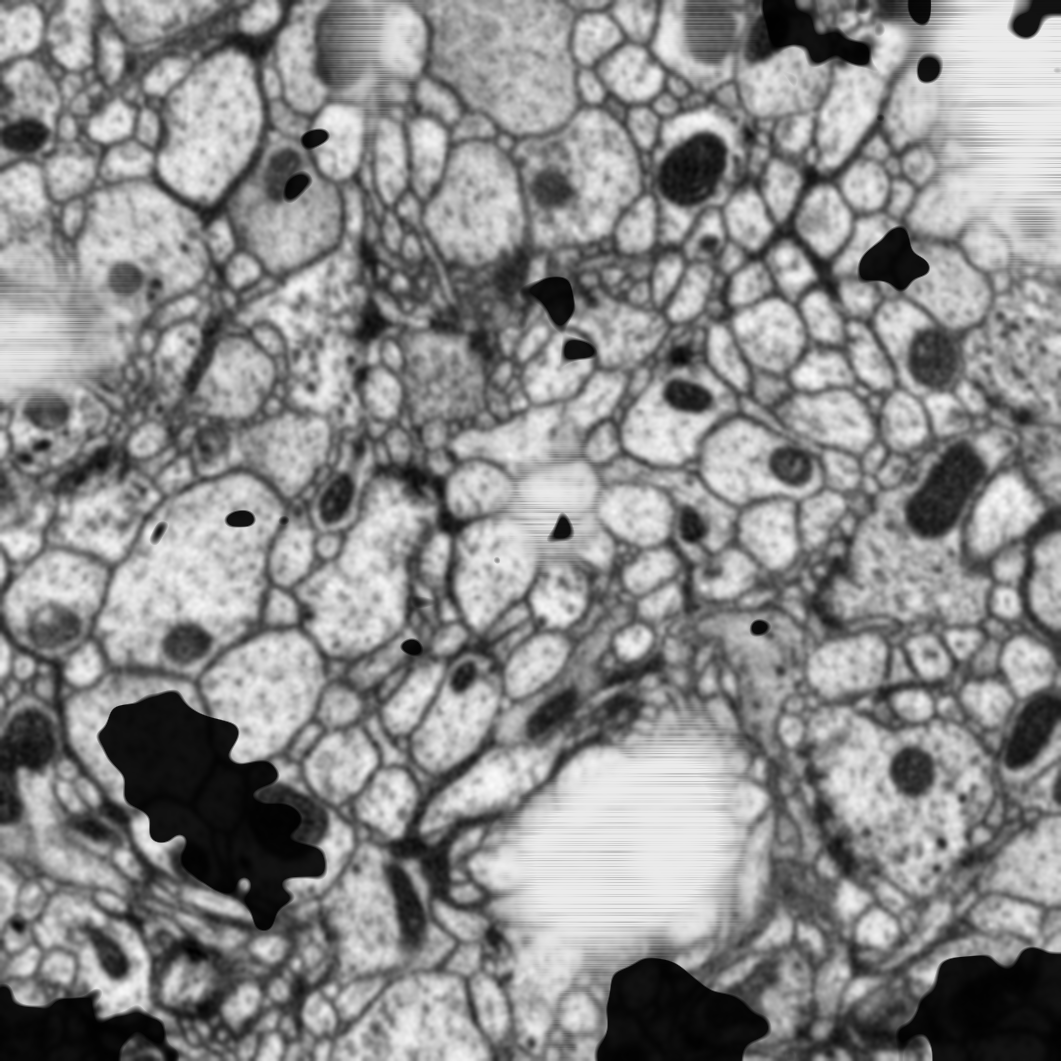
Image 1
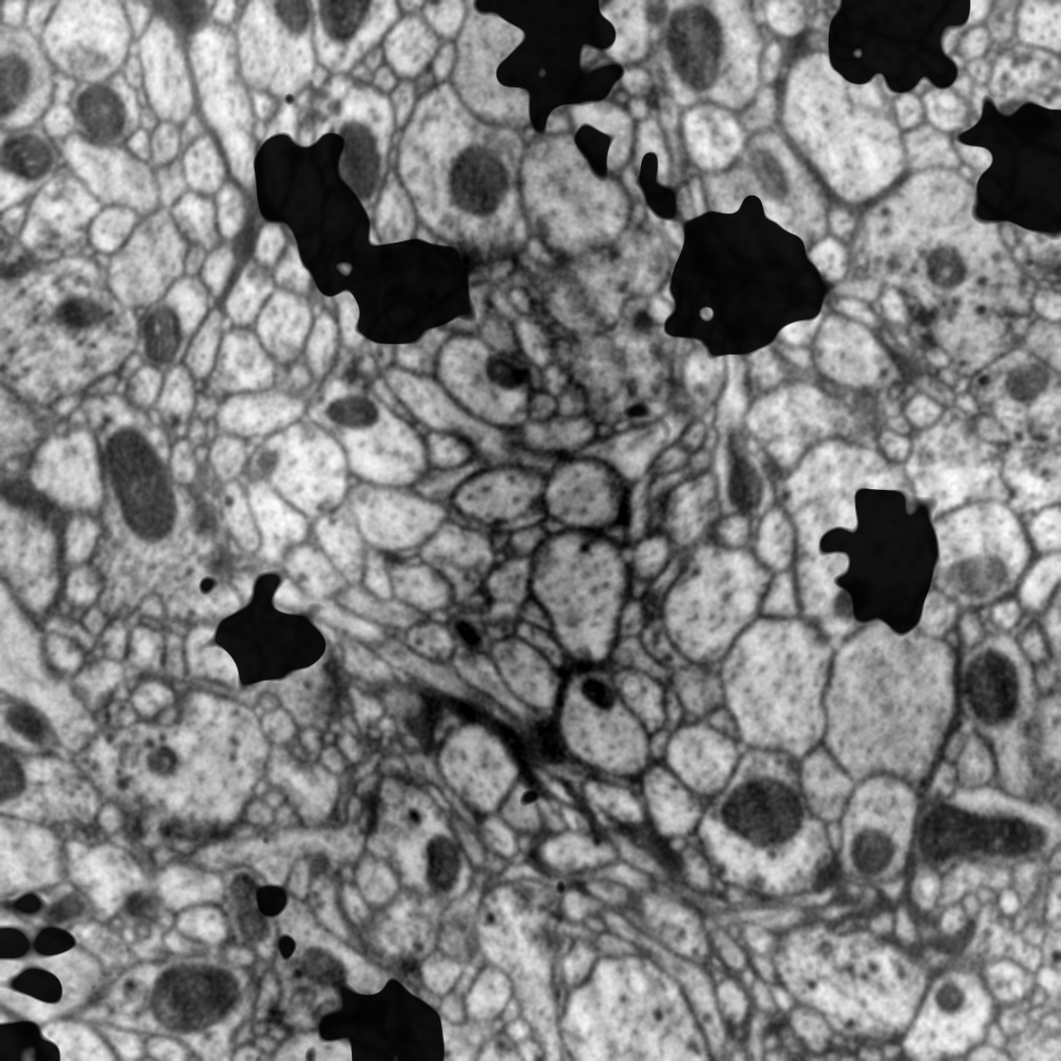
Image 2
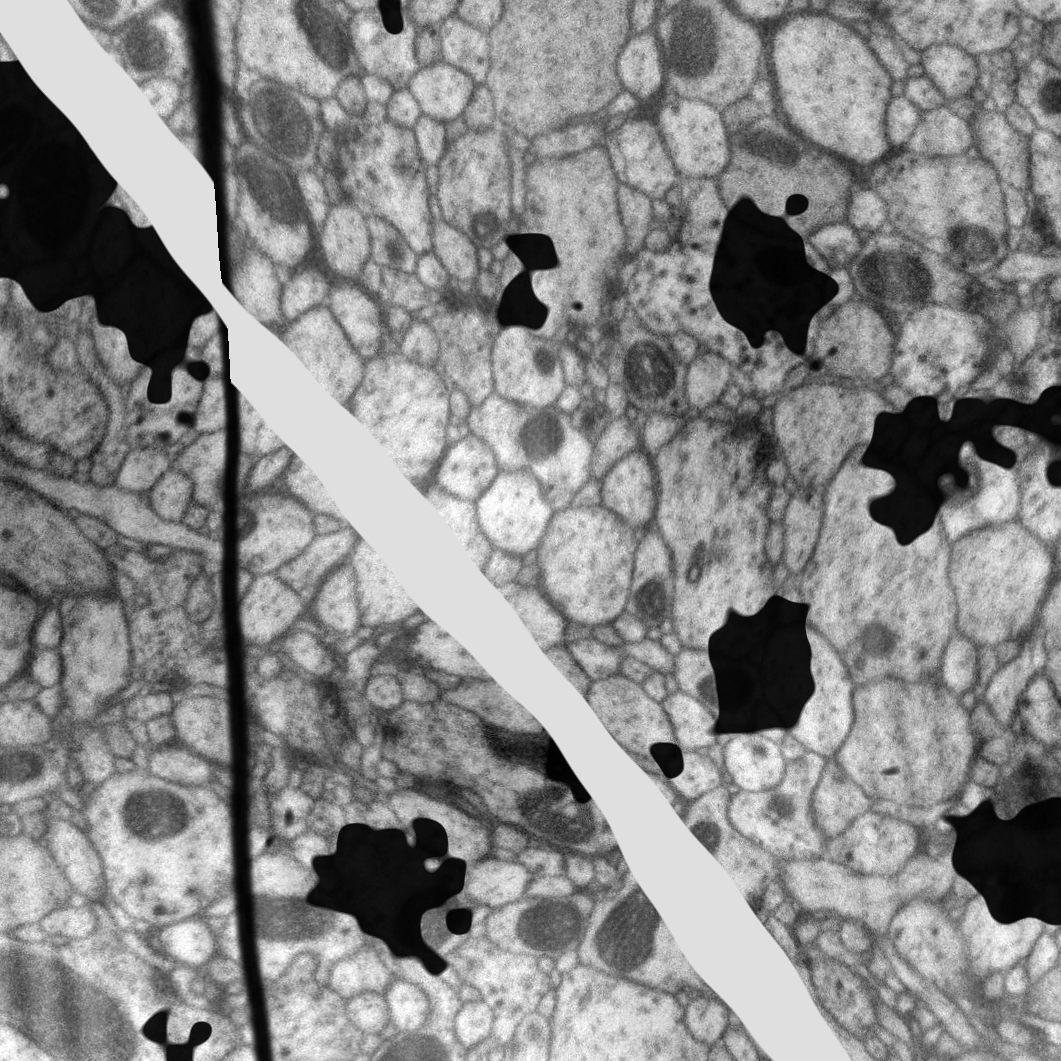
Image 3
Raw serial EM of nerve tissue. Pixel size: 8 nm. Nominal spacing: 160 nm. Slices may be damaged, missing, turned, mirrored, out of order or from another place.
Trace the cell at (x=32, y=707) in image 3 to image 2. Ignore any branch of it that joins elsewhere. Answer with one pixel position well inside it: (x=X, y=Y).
(x=64, y=655)

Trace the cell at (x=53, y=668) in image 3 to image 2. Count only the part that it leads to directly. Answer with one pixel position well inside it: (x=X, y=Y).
(x=84, y=587)

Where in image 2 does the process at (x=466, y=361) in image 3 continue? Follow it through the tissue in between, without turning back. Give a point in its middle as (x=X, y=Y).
(x=415, y=350)

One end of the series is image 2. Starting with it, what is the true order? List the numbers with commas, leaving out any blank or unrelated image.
2, 1, 3

